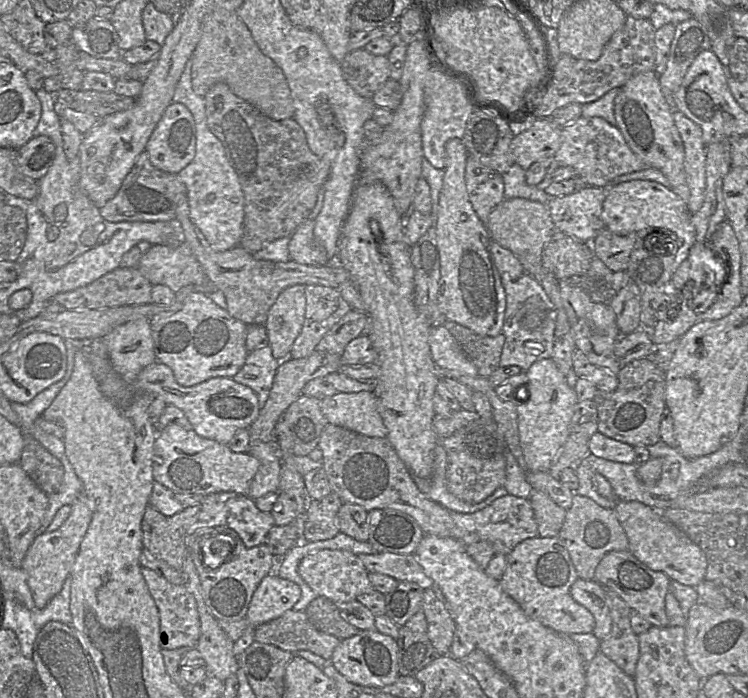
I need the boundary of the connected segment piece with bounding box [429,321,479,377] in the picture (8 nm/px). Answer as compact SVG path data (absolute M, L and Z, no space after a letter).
M441 321L430 329L429 349L431 357L438 367L456 370L471 377L479 376L476 366Z

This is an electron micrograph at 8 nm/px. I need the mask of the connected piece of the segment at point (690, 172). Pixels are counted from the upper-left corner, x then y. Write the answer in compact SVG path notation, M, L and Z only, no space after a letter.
M678 110L673 111L673 119L684 145L684 172L690 190L687 209L696 213L702 206L705 194L705 163L707 146L703 142L700 126Z

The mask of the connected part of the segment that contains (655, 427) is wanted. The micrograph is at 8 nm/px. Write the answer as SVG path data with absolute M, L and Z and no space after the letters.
M643 357L633 360L623 366L616 374L618 386L614 391L606 392L600 389L596 390L593 401L596 404L598 416L597 432L627 443L632 447L654 445L660 440L660 421L665 405L665 373L661 371L653 362L651 357Z

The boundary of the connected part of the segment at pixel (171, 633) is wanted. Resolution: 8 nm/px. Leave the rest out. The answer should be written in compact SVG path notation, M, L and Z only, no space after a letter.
M142 567L141 572L159 611L162 649L196 648L201 635L201 624L195 597L185 585L172 584L151 569Z

